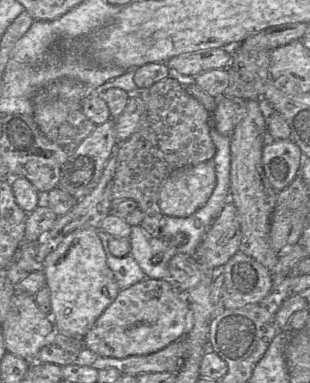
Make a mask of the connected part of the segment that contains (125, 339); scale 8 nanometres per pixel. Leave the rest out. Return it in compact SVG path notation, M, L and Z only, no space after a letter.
M145 278L120 290L82 339L89 350L103 357L123 359L152 354L185 336L188 312L186 292L165 280Z

